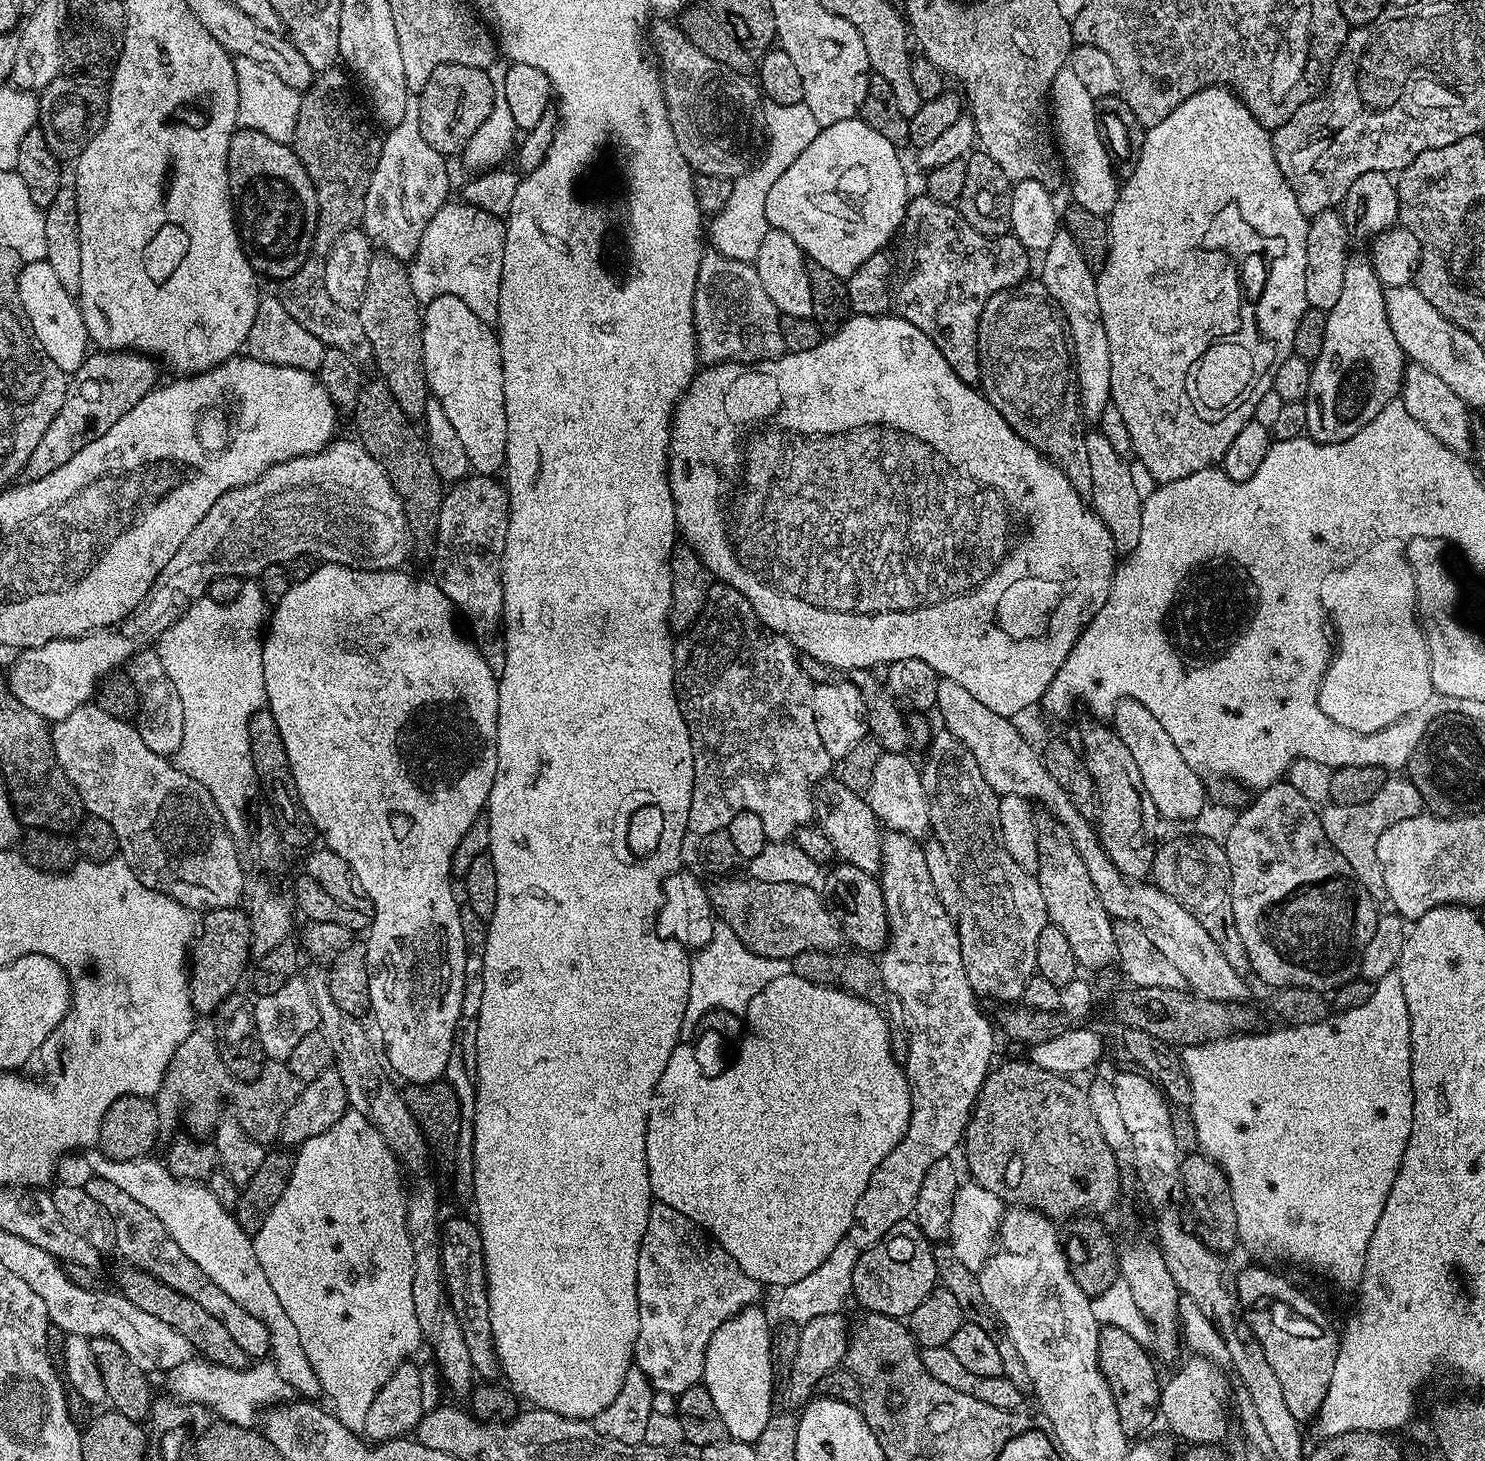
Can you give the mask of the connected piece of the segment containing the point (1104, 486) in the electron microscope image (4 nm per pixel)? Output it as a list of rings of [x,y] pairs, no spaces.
[[[1099,430],[1089,431],[1084,441],[1086,442],[1086,454],[1090,454],[1091,507],[1110,530],[1117,553],[1132,552],[1138,546],[1138,538],[1144,536],[1142,534],[1144,500],[1138,496],[1138,491],[1133,485],[1130,463],[1126,457],[1118,454],[1118,450],[1114,450],[1106,434]]]

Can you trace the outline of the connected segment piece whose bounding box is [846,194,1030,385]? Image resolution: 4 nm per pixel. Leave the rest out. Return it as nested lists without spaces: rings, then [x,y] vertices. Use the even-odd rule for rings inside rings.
[[[913,195],[900,230],[885,248],[878,250],[859,268],[847,277],[848,306],[853,313],[862,316],[897,316],[922,330],[938,346],[940,353],[950,362],[954,374],[962,382],[975,385],[980,378],[978,356],[978,324],[980,315],[990,297],[996,292],[1011,290],[1023,285],[1028,276],[1030,252],[1013,234],[984,236],[966,218],[959,207],[938,202],[932,196]]]

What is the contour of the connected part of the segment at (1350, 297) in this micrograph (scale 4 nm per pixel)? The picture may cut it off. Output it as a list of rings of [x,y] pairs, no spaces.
[[[1353,255],[1346,266],[1342,294],[1326,313],[1326,338],[1322,354],[1312,364],[1310,392],[1306,397],[1307,435],[1320,444],[1337,444],[1358,434],[1366,422],[1400,395],[1406,357],[1390,328],[1385,291],[1371,259]]]

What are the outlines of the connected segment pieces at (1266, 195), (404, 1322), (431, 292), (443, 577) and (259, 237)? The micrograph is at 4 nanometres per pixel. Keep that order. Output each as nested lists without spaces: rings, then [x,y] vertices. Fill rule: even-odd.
[[[1228,86],[1204,88],[1186,98],[1186,102],[1162,118],[1158,126],[1147,129],[1138,166],[1134,166],[1132,173],[1123,181],[1116,205],[1112,207],[1110,250],[1103,270],[1096,276],[1098,310],[1106,326],[1106,342],[1110,342],[1110,402],[1121,412],[1122,418],[1126,418],[1126,430],[1130,430],[1135,459],[1148,468],[1157,485],[1186,478],[1223,461],[1238,430],[1242,430],[1242,426],[1255,417],[1262,394],[1272,391],[1278,366],[1293,355],[1294,330],[1298,330],[1298,322],[1309,308],[1306,302],[1306,234],[1309,217],[1298,206],[1298,198],[1294,198],[1294,190],[1290,190],[1282,170],[1278,170],[1269,129],[1257,122],[1247,103],[1241,97],[1239,100],[1232,90]]]
[[[338,1130],[336,1134],[327,1136],[325,1132],[318,1134],[312,1140],[305,1140],[302,1150],[295,1153],[292,1162],[292,1173],[288,1179],[286,1190],[282,1190],[282,1198],[278,1198],[276,1211],[264,1226],[264,1230],[252,1241],[254,1254],[266,1270],[266,1278],[270,1278],[270,1286],[274,1286],[274,1294],[282,1301],[286,1314],[290,1314],[290,1322],[298,1329],[298,1338],[302,1342],[302,1350],[314,1366],[316,1377],[320,1379],[320,1386],[323,1395],[332,1396],[331,1411],[349,1430],[363,1429],[366,1422],[366,1410],[374,1402],[378,1390],[386,1386],[386,1382],[395,1374],[396,1367],[405,1363],[408,1356],[420,1344],[422,1331],[414,1314],[413,1299],[411,1297],[411,1274],[412,1274],[412,1252],[410,1238],[407,1236],[404,1227],[404,1219],[407,1216],[406,1208],[400,1204],[400,1184],[396,1184],[396,1168],[392,1168],[392,1156],[384,1152],[384,1144],[380,1144],[380,1136],[376,1134],[346,1134],[346,1130]],[[312,1146],[318,1152],[318,1162],[314,1164]]]
[[[449,202],[443,204],[430,218],[422,238],[418,242],[418,250],[412,255],[407,265],[410,286],[414,290],[414,298],[427,302],[439,296],[462,298],[474,314],[485,324],[495,325],[498,318],[498,290],[502,282],[502,258],[506,250],[506,224],[503,219],[486,210],[478,210],[478,206],[470,206],[466,202]]]
[[[469,474],[445,491],[442,514],[438,518],[436,542],[430,555],[434,583],[440,587],[442,594],[446,594],[446,598],[450,598],[453,609],[461,617],[464,615],[468,619],[468,624],[472,627],[471,639],[482,658],[486,658],[486,666],[490,666],[492,672],[502,674],[506,670],[506,650],[502,635],[504,583],[500,577],[500,570],[504,563],[504,547],[508,533],[508,489],[496,479],[495,475]]]
[[[237,127],[230,138],[228,151],[228,189],[232,195],[232,207],[240,242],[244,253],[248,255],[250,266],[261,277],[269,276],[273,282],[279,282],[292,276],[313,255],[312,244],[316,240],[316,223],[318,222],[318,194],[306,166],[298,158],[291,144],[274,142],[258,130]]]

